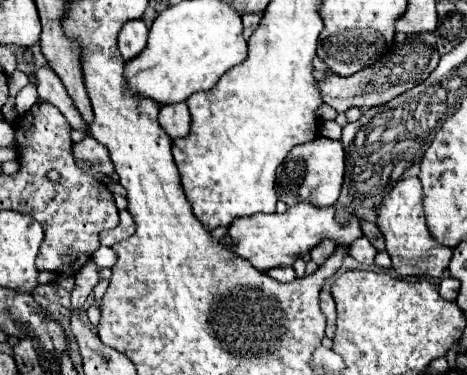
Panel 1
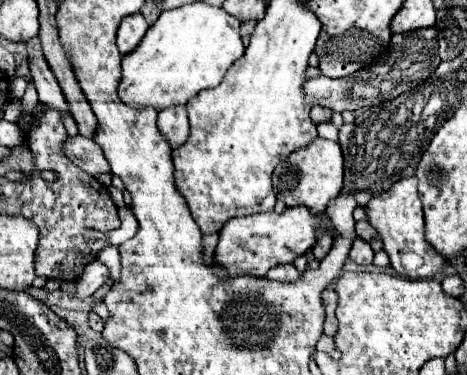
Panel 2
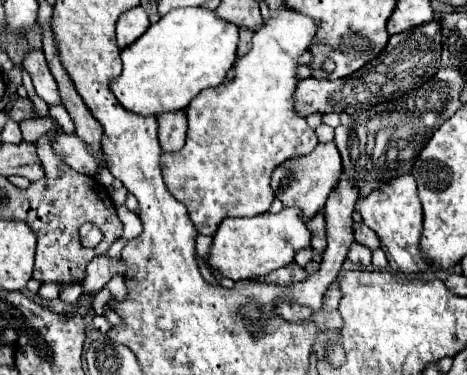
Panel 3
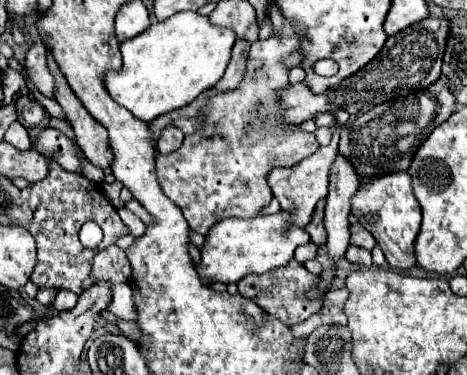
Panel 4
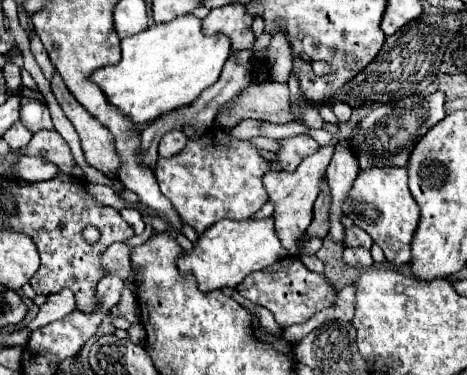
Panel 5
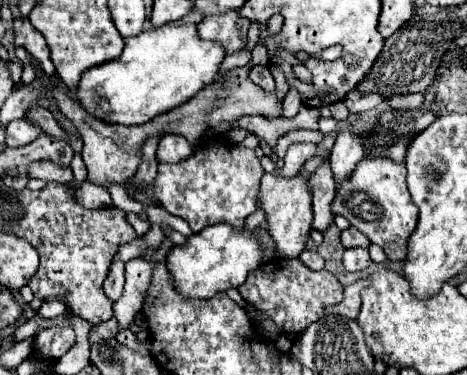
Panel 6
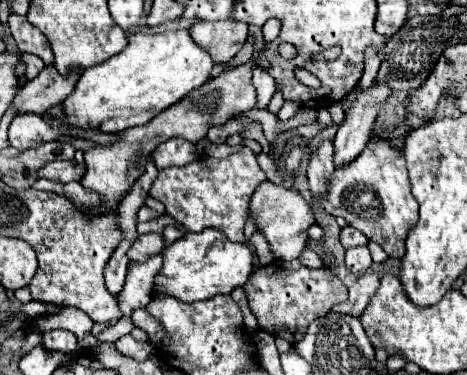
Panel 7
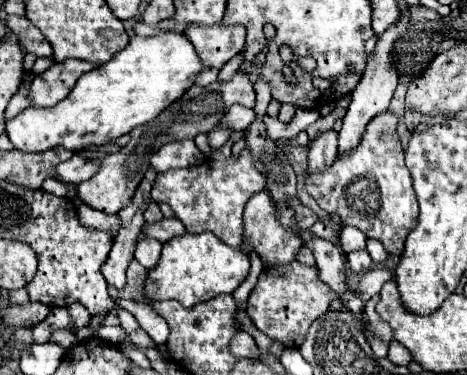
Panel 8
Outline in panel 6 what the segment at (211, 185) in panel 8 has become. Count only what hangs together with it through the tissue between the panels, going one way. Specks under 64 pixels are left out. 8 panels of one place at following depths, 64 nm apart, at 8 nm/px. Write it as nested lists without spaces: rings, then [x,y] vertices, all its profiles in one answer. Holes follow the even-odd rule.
[[[210,140],[190,158],[178,164],[160,164],[154,180],[154,196],[172,214],[186,220],[192,232],[206,226],[226,222],[232,228],[242,228],[244,220],[258,210],[256,198],[264,170],[254,150],[228,146],[224,140]]]

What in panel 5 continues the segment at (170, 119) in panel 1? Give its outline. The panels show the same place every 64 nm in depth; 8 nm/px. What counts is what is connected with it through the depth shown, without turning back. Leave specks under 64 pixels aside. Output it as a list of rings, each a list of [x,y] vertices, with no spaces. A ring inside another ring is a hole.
[[[172,130],[168,134],[164,134],[164,138],[160,140],[160,146],[158,146],[158,154],[162,158],[172,158],[176,154],[182,152],[184,144],[188,142],[188,138],[184,136],[182,130]]]

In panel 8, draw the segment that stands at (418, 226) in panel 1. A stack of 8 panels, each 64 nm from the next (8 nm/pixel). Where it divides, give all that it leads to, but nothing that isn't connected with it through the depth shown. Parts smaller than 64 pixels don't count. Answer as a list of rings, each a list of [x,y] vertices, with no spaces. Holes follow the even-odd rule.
[[[390,110],[372,118],[356,152],[336,156],[330,170],[306,172],[306,192],[322,210],[338,214],[344,226],[360,228],[368,238],[380,240],[390,254],[400,256],[420,210],[410,170],[404,164],[404,148],[398,140],[396,126],[398,116]]]

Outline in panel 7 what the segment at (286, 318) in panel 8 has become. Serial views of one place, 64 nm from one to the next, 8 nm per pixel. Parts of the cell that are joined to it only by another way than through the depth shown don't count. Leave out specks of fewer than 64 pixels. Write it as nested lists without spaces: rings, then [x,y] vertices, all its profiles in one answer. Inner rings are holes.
[[[274,260],[268,266],[262,266],[258,272],[250,276],[244,284],[248,306],[258,320],[258,326],[272,334],[280,336],[290,344],[298,344],[304,338],[310,322],[328,314],[334,304],[348,300],[348,290],[330,270],[324,268],[306,268],[300,260],[282,262]]]

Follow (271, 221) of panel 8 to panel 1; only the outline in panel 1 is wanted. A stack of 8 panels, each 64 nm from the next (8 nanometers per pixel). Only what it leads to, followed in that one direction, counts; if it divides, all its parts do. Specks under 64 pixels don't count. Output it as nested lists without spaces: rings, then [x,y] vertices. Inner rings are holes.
[[[324,136],[314,138],[312,142],[294,146],[288,158],[280,164],[276,172],[276,188],[278,196],[288,204],[298,204],[298,202],[310,202],[316,204],[318,208],[322,206],[332,206],[338,200],[340,188],[344,180],[344,150],[338,140],[330,140]]]

